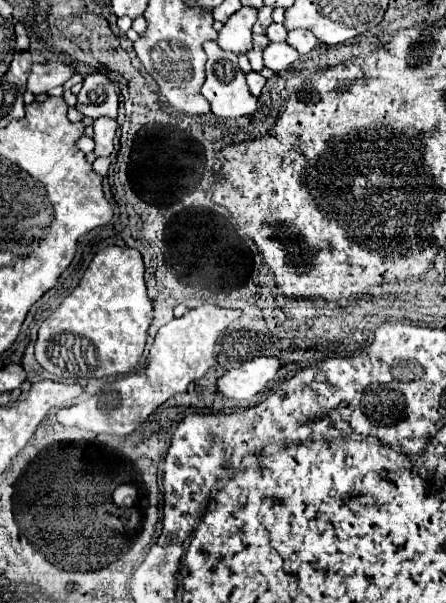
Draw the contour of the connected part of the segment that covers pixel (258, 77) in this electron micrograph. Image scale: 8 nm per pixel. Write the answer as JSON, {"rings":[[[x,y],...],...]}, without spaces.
{"rings":[[[248,72],[248,74],[246,74],[246,82],[248,82],[248,86],[250,86],[250,92],[252,92],[254,96],[260,96],[260,92],[262,92],[262,88],[264,88],[264,84],[266,84],[266,78],[264,78],[260,72]]]}

